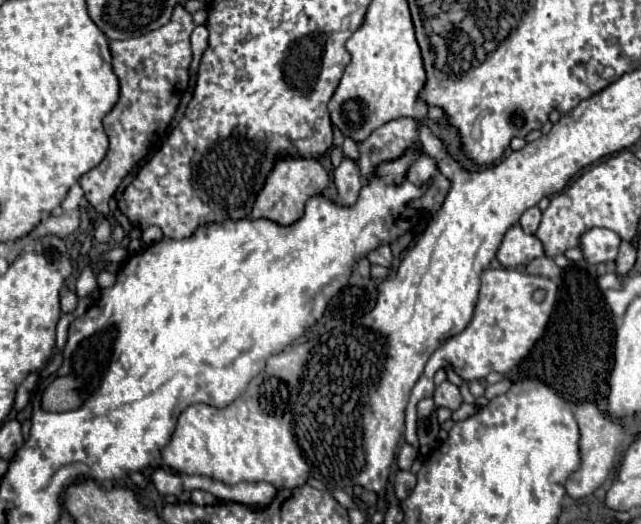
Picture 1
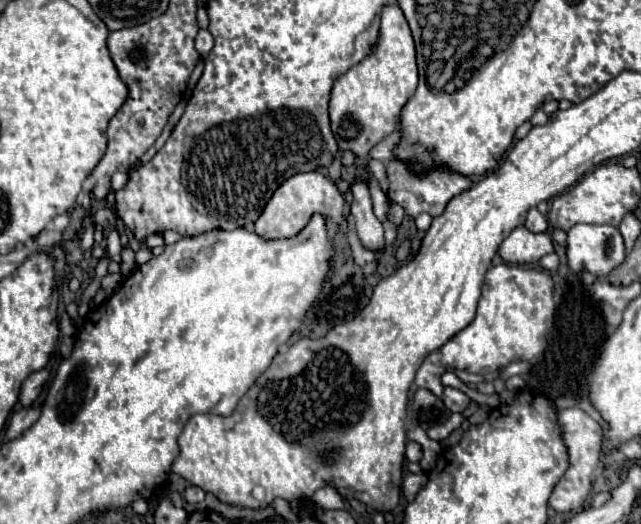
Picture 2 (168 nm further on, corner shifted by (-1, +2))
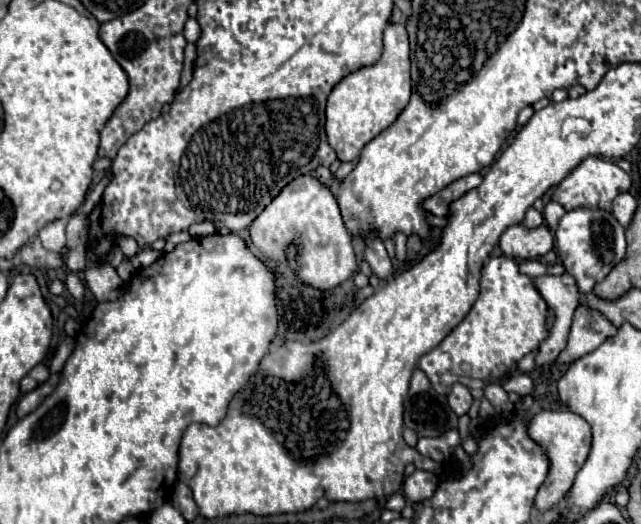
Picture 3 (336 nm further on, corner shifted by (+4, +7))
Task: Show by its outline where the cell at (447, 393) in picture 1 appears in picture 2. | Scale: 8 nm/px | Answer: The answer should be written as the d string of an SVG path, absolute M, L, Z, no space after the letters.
M445 387L441 399L443 399L443 403L445 403L447 409L451 409L451 411L459 411L459 413L465 411L467 405L469 405L469 397L467 397L463 391L453 389L453 387Z

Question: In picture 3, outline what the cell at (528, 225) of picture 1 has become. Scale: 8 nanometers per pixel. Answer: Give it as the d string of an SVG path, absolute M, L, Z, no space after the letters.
M530 208L528 212L526 212L526 216L524 216L524 222L522 222L526 228L538 228L538 226L542 226L544 224L544 216L542 216L542 212L538 212L538 210L534 210L534 208Z

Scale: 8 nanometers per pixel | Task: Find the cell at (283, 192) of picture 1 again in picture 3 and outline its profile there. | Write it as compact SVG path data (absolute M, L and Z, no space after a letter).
M300 176L292 180L292 184L288 184L250 224L250 238L252 244L274 264L288 262L286 250L290 246L298 246L298 254L292 258L292 264L296 264L298 280L312 288L336 288L358 268L352 250L352 236L344 228L338 202L332 190L324 188L314 176Z

